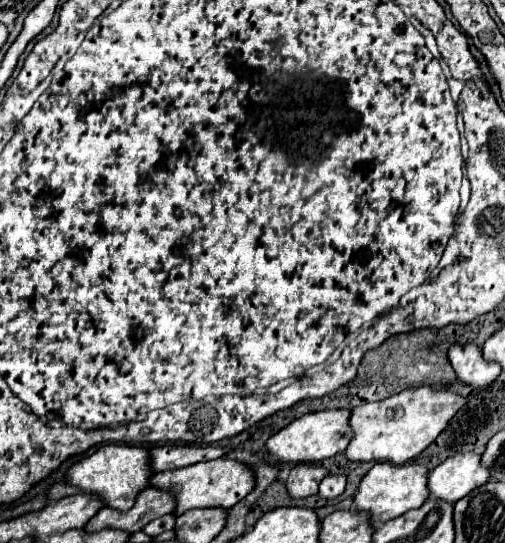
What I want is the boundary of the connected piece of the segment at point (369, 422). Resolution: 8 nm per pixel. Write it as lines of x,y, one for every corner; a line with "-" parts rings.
430,386
406,388
380,402
366,402
352,410
350,426
354,438
346,448
346,456
358,462
392,462
404,464
428,448
448,422
466,406
466,398
450,390
434,390

